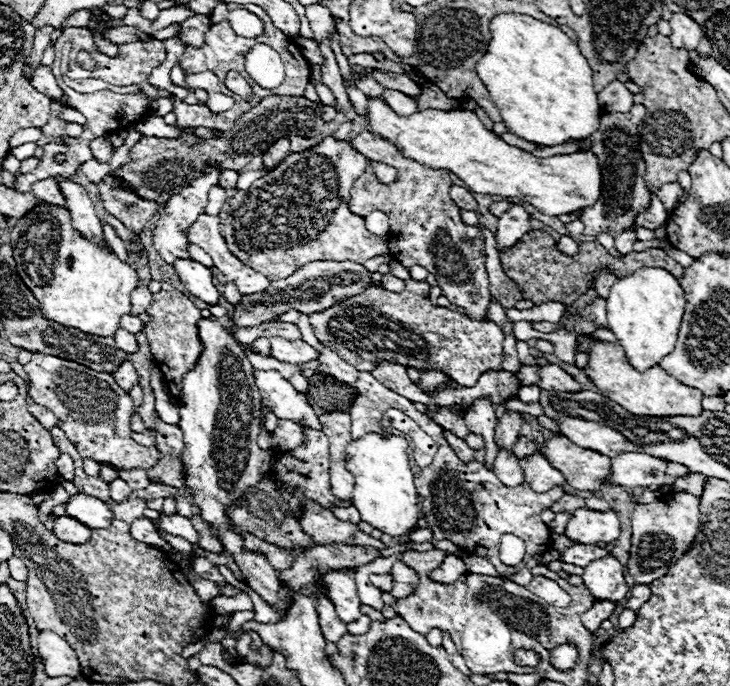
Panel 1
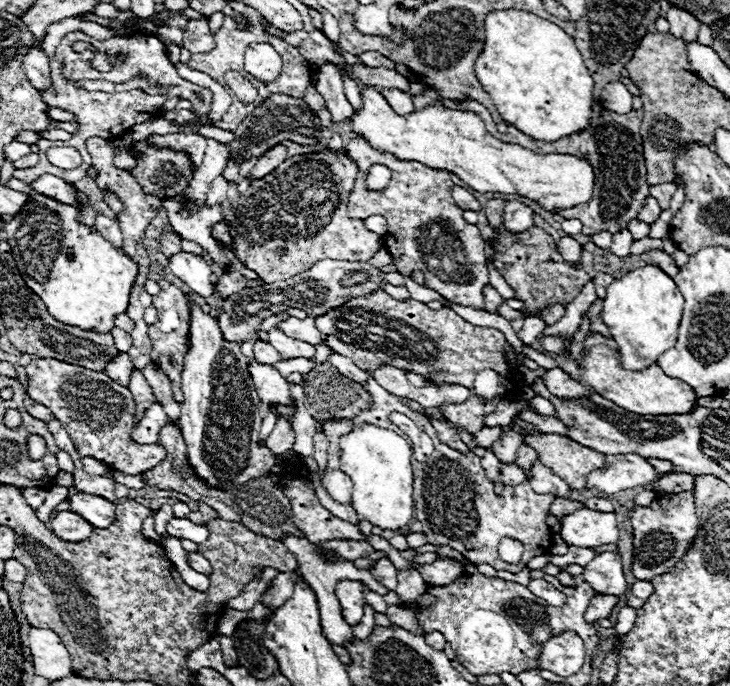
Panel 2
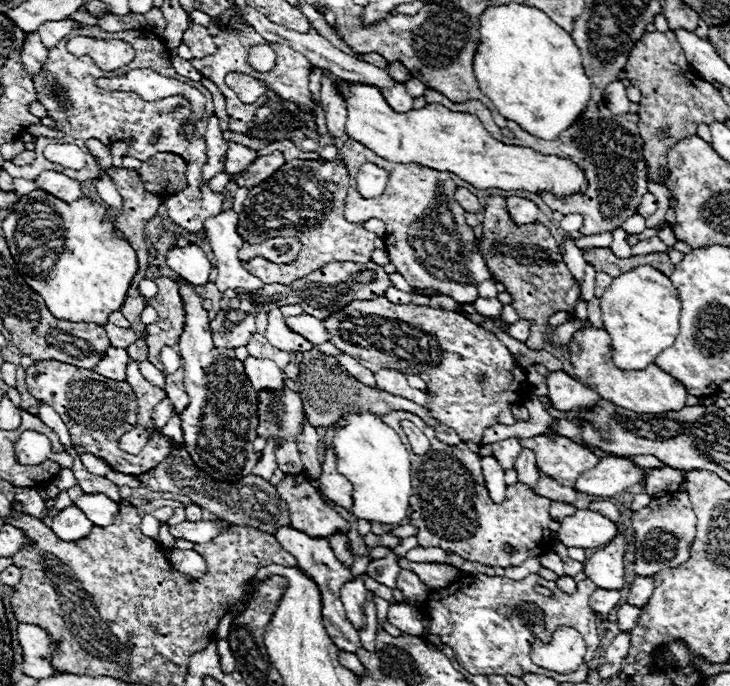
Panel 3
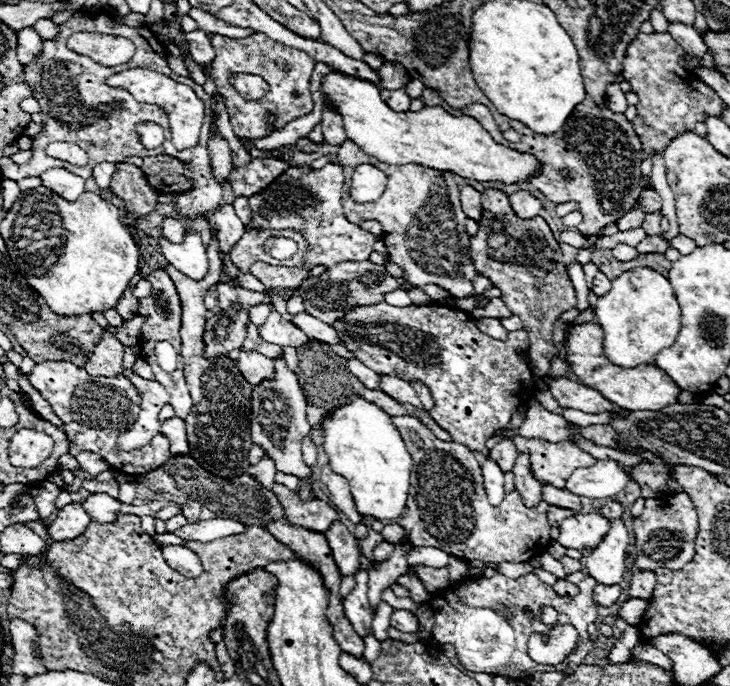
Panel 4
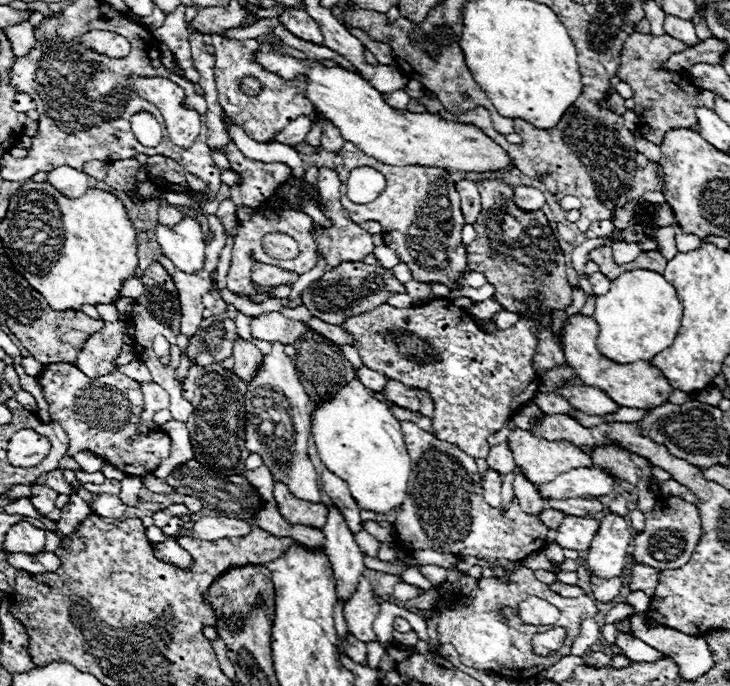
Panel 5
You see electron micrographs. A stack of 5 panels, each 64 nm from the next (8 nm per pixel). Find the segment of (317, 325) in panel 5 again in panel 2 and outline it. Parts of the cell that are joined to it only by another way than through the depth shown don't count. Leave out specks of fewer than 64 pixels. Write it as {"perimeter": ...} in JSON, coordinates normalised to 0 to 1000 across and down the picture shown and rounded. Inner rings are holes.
{"perimeter":[[[419,461],[416,466],[408,466],[408,464],[395,464],[389,469],[384,469],[389,487],[397,487],[400,493],[414,493],[416,499],[425,499],[427,504],[438,501],[441,493],[438,493],[438,484],[430,472],[430,464],[427,461]]]}

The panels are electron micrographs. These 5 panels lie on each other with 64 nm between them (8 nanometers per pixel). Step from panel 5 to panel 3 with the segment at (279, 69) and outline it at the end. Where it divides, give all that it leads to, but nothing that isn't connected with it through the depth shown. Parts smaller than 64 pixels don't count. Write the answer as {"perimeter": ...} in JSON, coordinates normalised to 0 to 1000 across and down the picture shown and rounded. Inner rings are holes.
{"perimeter":[[[466,117],[466,134],[474,146],[474,192],[521,230],[545,239],[578,239],[603,251],[619,251],[652,274],[688,274],[740,280],[756,274],[759,283],[784,283],[803,271],[797,248],[781,233],[740,227],[726,216],[696,213],[671,198],[649,166],[616,163],[605,152],[584,152],[575,160],[540,163],[523,134],[507,122]]]}

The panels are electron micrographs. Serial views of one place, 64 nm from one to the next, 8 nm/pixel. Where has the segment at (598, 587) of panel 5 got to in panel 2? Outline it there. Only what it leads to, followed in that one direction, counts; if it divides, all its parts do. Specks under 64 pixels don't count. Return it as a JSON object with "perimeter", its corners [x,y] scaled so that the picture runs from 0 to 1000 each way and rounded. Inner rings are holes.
{"perimeter":[[[816,866],[808,875],[808,883],[803,889],[803,904],[805,907],[819,907],[825,901],[833,901],[838,886],[847,880],[847,869],[836,869],[836,866]]]}

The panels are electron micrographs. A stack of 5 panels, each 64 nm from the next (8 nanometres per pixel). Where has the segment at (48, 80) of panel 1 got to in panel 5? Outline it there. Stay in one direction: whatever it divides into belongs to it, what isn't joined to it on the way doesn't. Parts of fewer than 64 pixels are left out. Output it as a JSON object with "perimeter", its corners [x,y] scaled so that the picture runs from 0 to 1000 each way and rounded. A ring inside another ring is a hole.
{"perimeter":[[[38,29],[5,41],[5,50],[14,58],[16,76],[22,82],[30,82],[30,79],[38,79],[41,76],[44,64],[47,64],[47,41],[44,41],[44,35]]]}

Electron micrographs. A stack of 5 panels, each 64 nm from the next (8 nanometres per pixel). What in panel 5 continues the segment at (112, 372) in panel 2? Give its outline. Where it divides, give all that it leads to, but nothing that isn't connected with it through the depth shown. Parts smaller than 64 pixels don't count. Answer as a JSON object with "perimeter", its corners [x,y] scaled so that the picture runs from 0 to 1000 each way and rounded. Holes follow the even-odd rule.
{"perimeter":[[[148,469],[134,487],[126,487],[107,513],[104,534],[121,551],[134,551],[156,539],[153,525],[162,519],[170,501],[170,469]]]}

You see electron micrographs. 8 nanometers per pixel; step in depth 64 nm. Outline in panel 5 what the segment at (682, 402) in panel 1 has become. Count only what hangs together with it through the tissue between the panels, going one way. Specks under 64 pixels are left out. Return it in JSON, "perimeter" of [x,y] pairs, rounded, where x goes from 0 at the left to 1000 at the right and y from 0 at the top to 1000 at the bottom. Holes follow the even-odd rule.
{"perimeter":[[[797,458],[781,461],[770,478],[770,490],[767,490],[770,513],[775,519],[778,534],[786,536],[789,548],[800,560],[830,569],[830,574],[836,574],[836,580],[841,580],[841,586],[847,586],[847,592],[855,592],[855,595],[899,595],[912,586],[921,569],[912,551],[907,551],[904,539],[896,539],[896,534],[877,525],[868,531],[847,531],[833,525],[819,513],[816,490],[819,490],[819,475],[814,464],[797,461]]]}

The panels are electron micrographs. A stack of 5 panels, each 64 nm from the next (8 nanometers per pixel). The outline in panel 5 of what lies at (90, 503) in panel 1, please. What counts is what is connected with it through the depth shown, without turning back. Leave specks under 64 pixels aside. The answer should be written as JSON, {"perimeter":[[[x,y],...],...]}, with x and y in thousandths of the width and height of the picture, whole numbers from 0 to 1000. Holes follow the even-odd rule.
{"perimeter":[[[137,720],[132,726],[132,732],[126,732],[126,746],[140,752],[140,755],[167,755],[170,752],[170,743],[175,741],[164,723],[151,723],[151,720]]]}

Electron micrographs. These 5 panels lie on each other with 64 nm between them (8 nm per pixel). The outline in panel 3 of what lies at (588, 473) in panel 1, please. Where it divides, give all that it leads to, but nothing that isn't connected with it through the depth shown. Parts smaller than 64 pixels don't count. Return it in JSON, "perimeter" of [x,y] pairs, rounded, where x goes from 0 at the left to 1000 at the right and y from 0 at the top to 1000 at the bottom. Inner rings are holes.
{"perimeter":[[[773,636],[715,638],[712,650],[729,656],[734,662],[734,682],[762,703],[770,703],[770,708],[786,708],[786,697],[797,691],[797,685],[816,679],[822,671],[808,656]]]}

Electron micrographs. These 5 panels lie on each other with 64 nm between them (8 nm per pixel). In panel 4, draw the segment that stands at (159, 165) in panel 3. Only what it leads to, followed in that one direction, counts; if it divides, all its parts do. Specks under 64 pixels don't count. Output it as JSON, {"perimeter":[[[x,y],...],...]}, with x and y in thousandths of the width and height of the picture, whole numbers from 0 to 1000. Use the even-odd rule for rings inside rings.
{"perimeter":[[[233,227],[197,230],[195,251],[200,254],[203,268],[222,283],[252,280],[260,274],[260,259],[252,257],[249,236],[244,236],[241,230],[233,230]]]}

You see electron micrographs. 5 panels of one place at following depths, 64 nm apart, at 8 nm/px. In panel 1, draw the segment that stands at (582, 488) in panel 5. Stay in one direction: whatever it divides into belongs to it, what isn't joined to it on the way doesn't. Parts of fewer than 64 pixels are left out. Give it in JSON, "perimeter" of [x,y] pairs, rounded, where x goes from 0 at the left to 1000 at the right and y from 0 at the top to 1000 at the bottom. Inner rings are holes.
{"perimeter":[[[858,659],[836,668],[836,691],[827,700],[827,706],[841,706],[852,711],[907,708],[912,703],[912,671],[879,659]]]}

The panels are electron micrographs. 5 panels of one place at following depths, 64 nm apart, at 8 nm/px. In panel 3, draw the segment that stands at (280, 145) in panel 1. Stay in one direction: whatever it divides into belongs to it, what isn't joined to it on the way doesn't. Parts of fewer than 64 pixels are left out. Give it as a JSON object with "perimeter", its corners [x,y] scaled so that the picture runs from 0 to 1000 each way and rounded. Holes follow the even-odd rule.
{"perimeter":[[[375,222],[375,224],[367,224],[367,227],[353,227],[348,233],[348,239],[337,251],[323,257],[323,268],[329,274],[340,274],[342,277],[342,274],[364,265],[375,251],[381,251],[386,245],[389,236],[392,233],[389,233],[389,227],[384,222]]]}

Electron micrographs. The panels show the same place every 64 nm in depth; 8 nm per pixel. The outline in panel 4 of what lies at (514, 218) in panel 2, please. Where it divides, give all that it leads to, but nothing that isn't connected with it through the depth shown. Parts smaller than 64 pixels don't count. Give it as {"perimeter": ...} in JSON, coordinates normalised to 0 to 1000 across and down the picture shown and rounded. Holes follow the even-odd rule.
{"perimeter":[[[710,277],[699,286],[699,297],[704,300],[704,309],[712,315],[712,318],[726,318],[726,315],[734,315],[740,306],[742,306],[742,294],[740,289],[734,289],[732,283],[721,280],[721,277]]]}

